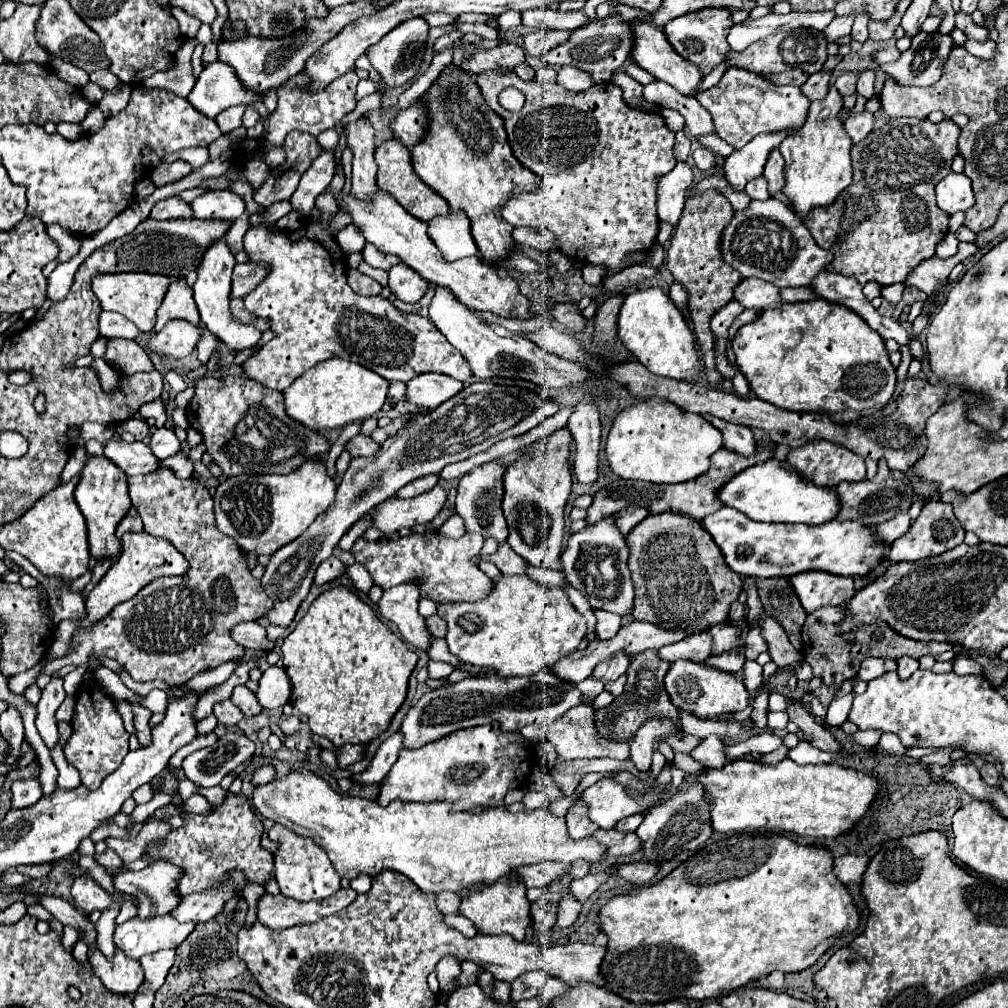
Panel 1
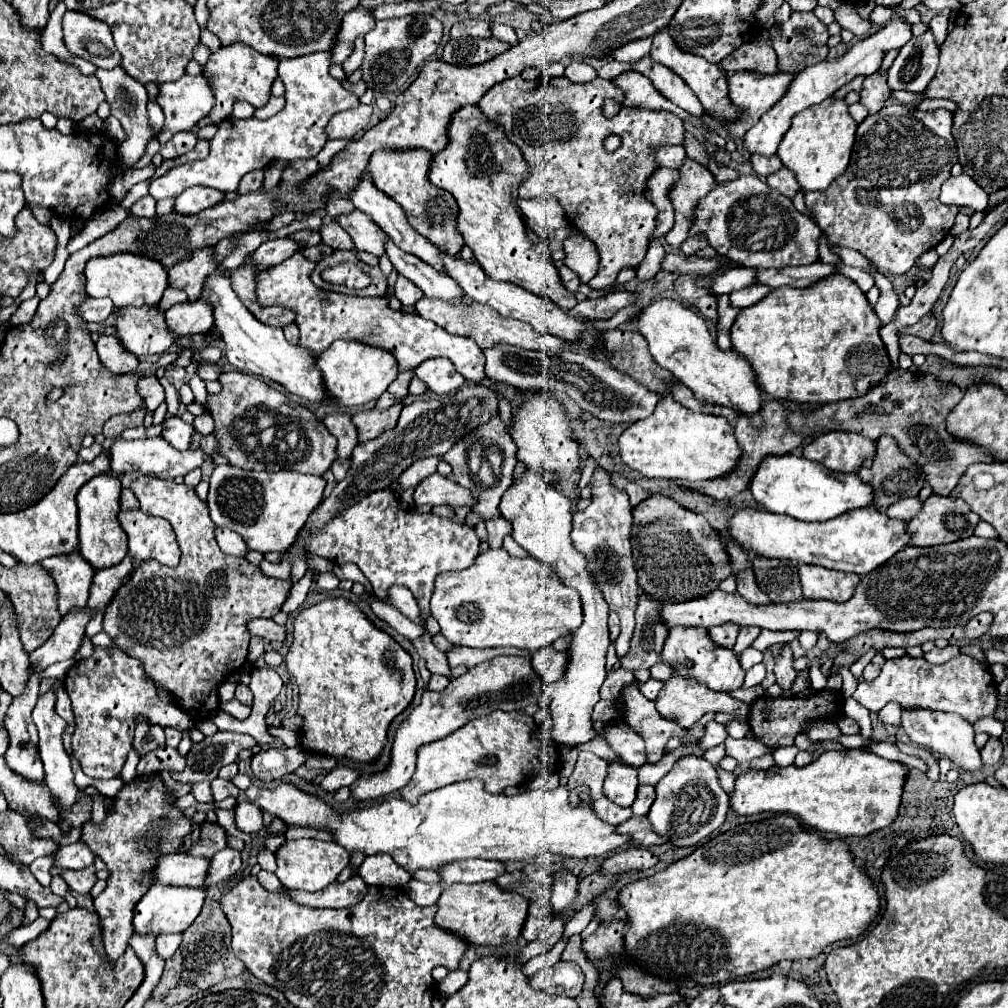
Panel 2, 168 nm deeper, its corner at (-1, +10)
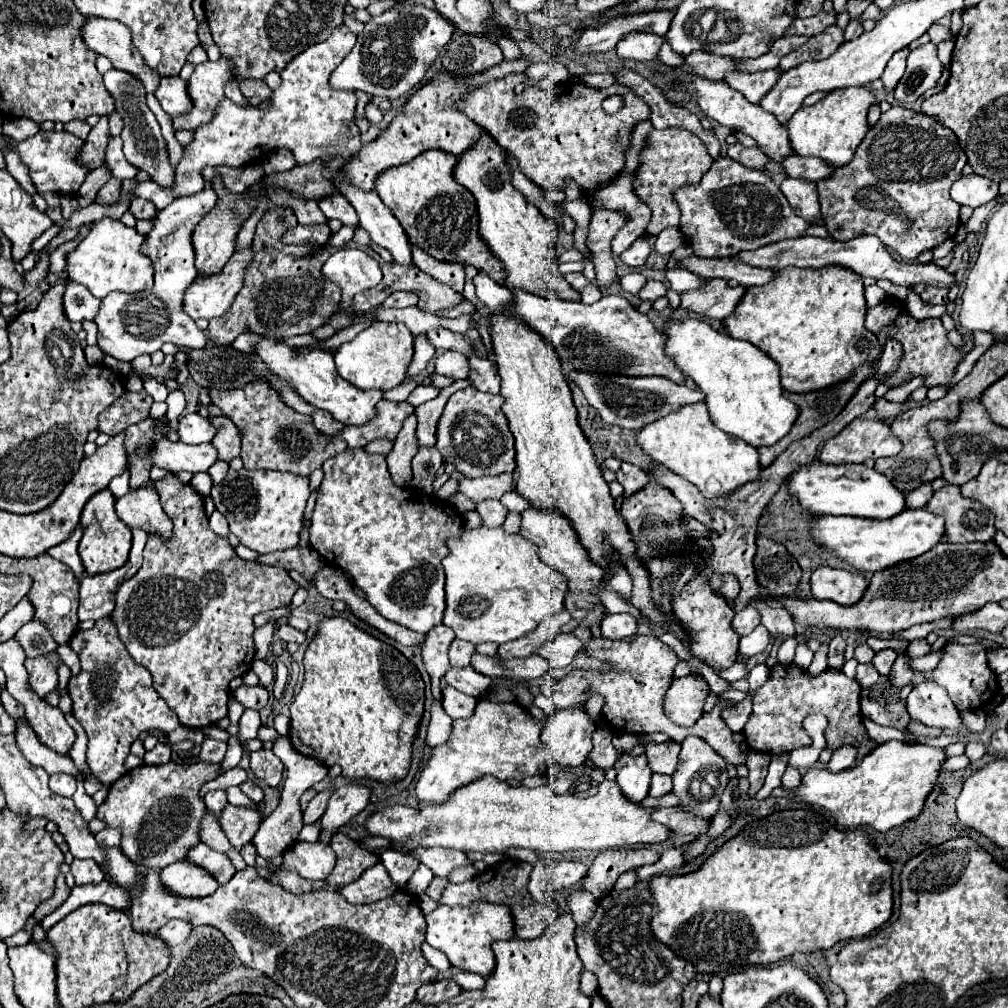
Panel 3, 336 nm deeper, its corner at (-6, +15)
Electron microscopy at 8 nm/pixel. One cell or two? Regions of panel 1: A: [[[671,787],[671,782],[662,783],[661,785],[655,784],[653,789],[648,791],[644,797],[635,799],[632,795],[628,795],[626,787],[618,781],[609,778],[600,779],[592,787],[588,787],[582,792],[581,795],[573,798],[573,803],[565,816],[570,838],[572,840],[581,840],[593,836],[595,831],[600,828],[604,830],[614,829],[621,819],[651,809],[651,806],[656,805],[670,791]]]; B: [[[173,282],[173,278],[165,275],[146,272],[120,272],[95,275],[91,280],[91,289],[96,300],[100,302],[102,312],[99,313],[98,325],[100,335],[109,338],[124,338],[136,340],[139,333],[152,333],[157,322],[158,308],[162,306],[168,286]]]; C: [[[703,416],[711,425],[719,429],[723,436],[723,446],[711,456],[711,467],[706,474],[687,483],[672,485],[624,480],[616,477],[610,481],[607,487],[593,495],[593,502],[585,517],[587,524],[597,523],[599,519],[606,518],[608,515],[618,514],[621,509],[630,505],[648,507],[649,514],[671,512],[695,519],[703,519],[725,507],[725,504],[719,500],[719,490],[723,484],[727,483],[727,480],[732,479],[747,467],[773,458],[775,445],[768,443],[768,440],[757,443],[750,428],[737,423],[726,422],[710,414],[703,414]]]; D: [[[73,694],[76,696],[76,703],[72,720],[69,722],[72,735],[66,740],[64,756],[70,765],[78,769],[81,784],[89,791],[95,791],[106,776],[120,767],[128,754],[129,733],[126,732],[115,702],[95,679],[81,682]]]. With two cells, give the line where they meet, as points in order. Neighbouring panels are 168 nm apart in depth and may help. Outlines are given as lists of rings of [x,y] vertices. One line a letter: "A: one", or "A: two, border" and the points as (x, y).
A: two, border (581, 795), (580, 798), (588, 807), (588, 816), (601, 827)
B: two, border (103, 310), (122, 314), (141, 331)
C: two, border (757, 443), (754, 452), (750, 455), (744, 455), (723, 446)
D: one

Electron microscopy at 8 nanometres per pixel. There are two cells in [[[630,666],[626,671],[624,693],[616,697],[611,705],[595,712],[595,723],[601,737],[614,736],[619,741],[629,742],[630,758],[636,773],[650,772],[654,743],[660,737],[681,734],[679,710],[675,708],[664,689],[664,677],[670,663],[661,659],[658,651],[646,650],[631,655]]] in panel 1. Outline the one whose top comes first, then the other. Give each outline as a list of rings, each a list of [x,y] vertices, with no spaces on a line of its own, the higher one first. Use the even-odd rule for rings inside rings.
[[[653,650],[642,651],[629,658],[630,666],[625,673],[627,681],[624,693],[616,697],[608,707],[605,706],[595,712],[595,723],[599,735],[601,737],[614,736],[619,741],[629,742],[638,727],[646,723],[646,720],[657,716],[669,717],[674,724],[681,726],[678,717],[679,710],[673,706],[664,689],[664,677],[670,668],[670,663],[661,659],[658,651]]]
[[[666,716],[652,717],[638,727],[629,741],[629,760],[634,764],[636,773],[650,772],[652,753],[655,751],[654,743],[660,737],[681,734],[681,732],[681,726],[677,726]]]

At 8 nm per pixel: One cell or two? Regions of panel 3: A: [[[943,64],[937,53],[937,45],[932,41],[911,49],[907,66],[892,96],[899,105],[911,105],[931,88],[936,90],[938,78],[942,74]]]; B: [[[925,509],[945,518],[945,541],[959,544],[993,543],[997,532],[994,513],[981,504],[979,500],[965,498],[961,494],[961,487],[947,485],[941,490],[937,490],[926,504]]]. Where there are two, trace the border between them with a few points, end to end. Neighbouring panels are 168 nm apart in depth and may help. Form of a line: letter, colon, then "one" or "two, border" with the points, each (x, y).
A: one
B: one

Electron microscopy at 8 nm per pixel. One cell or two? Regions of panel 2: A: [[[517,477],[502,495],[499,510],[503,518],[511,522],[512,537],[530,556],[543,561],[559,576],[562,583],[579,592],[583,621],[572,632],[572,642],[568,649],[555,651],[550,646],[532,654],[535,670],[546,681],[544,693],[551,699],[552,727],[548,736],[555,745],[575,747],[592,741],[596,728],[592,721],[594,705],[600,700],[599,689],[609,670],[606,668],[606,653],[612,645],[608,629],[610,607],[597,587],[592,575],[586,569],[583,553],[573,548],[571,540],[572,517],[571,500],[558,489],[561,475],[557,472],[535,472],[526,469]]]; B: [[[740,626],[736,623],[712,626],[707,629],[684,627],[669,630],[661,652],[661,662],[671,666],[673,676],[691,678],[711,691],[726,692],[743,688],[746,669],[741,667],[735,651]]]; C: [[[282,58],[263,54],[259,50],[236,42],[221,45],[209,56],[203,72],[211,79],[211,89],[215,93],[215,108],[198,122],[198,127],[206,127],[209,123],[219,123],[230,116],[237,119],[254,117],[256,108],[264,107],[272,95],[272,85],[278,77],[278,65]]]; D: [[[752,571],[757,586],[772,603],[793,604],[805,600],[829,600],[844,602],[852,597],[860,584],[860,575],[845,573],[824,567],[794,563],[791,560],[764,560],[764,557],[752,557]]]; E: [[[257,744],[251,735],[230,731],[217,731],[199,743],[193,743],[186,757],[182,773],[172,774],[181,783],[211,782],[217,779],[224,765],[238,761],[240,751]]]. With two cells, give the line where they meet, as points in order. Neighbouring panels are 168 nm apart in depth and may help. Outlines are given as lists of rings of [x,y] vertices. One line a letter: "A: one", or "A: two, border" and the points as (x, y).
A: two, border (568, 649), (568, 660), (564, 675), (557, 680), (546, 682)
B: two, border (707, 629), (707, 635), (716, 644), (734, 650)
C: two, border (255, 108), (246, 100), (238, 100), (232, 107), (232, 115)
D: two, border (799, 565), (797, 571), (801, 593), (804, 597)
E: one

